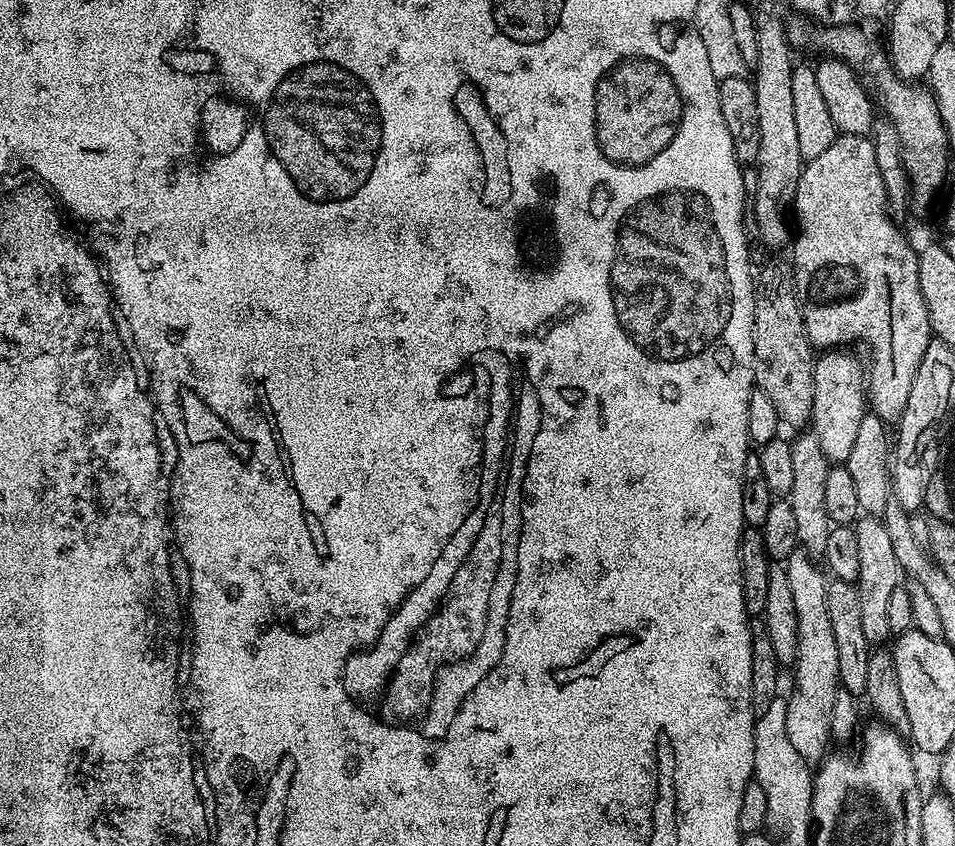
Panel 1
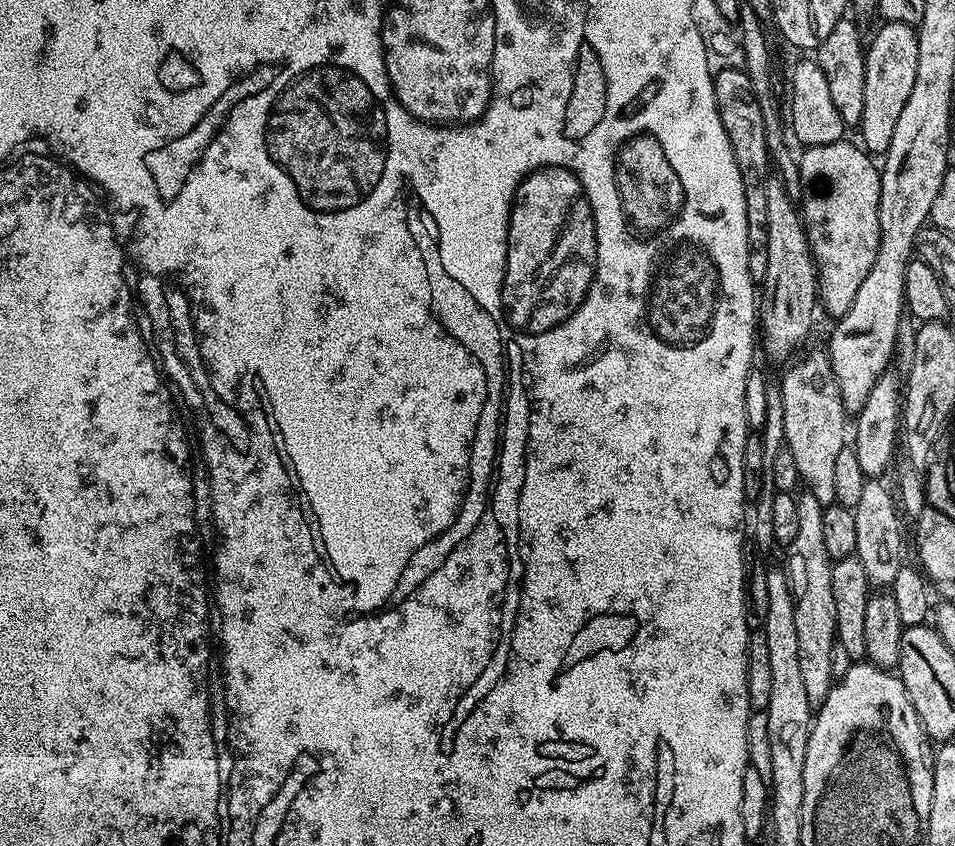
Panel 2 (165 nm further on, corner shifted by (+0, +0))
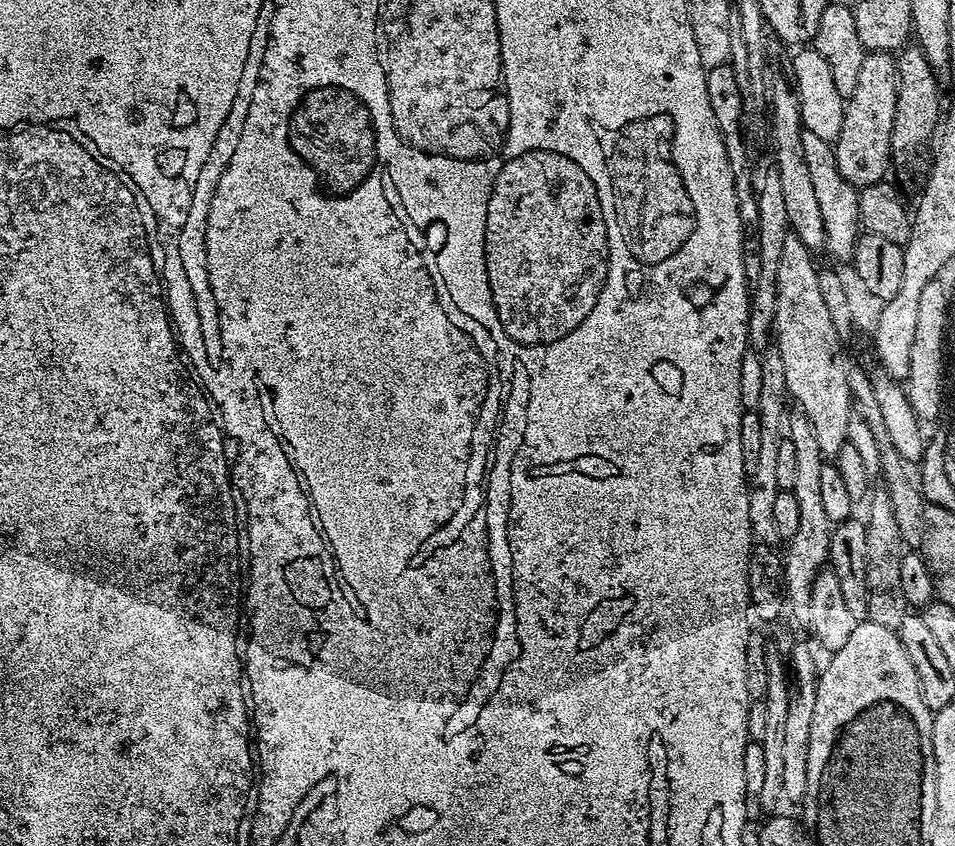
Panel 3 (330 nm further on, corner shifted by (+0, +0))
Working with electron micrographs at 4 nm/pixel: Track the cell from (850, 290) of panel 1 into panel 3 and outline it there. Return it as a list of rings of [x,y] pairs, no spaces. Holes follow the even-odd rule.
[[[804,131],[802,147],[806,153],[806,166],[810,166],[810,179],[814,181],[818,207],[822,209],[822,222],[826,222],[827,251],[832,251],[836,256],[851,257],[852,251],[856,249],[856,241],[862,232],[858,214],[860,193],[853,184],[846,182],[846,178],[842,178],[836,165],[836,153],[829,141]]]

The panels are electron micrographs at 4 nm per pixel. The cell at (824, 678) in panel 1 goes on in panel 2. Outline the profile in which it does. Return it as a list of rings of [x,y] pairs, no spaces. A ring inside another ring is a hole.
[[[804,490],[796,496],[798,506],[798,534],[794,542],[786,546],[788,552],[788,583],[792,585],[794,606],[794,627],[798,629],[798,662],[802,666],[802,683],[806,686],[806,698],[813,706],[826,702],[834,679],[830,660],[836,645],[836,619],[834,618],[834,589],[830,587],[833,560],[826,554],[822,543],[822,514],[825,505],[814,498],[814,494]]]

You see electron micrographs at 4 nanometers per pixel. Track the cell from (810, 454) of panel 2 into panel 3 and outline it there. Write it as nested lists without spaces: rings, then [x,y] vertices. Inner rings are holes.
[[[789,234],[778,263],[774,350],[783,361],[787,395],[793,401],[796,399],[795,407],[810,418],[824,457],[834,458],[847,441],[848,423],[853,415],[852,396],[846,382],[850,364],[844,361],[845,345],[834,330],[833,319],[818,290],[821,269],[816,266],[816,259],[802,238]]]

